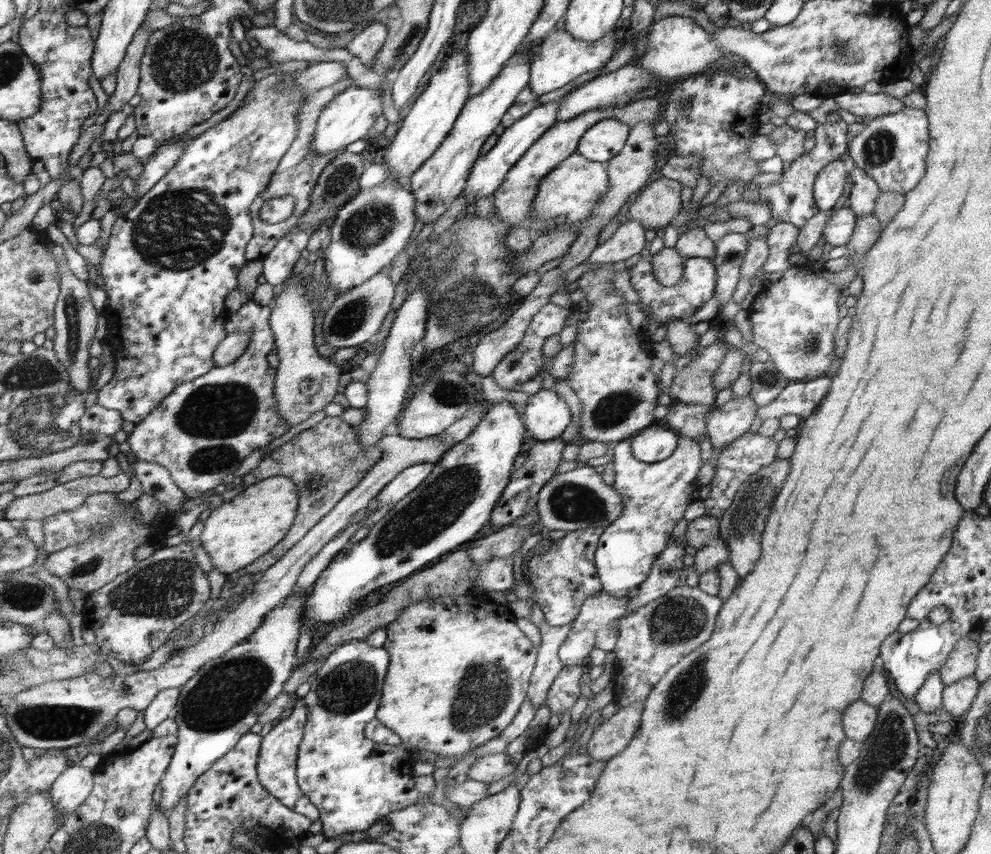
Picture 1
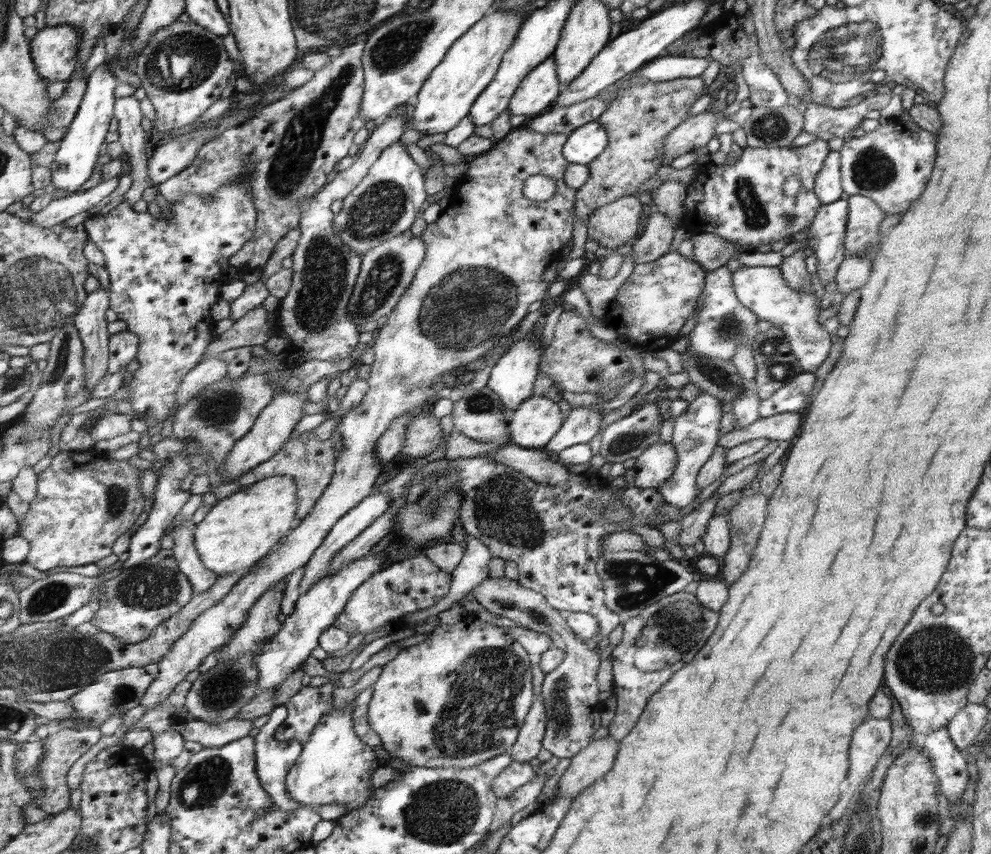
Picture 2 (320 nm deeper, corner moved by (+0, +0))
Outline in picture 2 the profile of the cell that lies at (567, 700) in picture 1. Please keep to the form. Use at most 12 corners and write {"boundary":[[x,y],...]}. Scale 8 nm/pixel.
{"boundary":[[505,576],[470,593],[496,617],[547,634],[542,748],[572,759],[601,727],[600,651],[543,594]]}

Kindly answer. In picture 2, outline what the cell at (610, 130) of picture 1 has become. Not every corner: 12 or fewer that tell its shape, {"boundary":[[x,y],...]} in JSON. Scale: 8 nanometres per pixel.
{"boundary":[[598,121],[568,134],[569,163],[588,164],[609,145]]}

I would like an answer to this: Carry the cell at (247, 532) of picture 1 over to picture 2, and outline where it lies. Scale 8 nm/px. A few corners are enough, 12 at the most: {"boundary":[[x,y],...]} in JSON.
{"boundary":[[290,476],[218,501],[194,529],[217,575],[252,568],[291,532]]}

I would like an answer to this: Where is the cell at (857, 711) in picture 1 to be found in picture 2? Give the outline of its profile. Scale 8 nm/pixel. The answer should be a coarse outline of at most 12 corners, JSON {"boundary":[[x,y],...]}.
{"boundary":[[889,718],[854,730],[847,778],[830,810],[841,819],[892,740]]}

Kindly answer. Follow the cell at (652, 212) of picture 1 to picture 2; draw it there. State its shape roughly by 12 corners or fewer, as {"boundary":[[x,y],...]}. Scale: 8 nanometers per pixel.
{"boundary":[[637,194],[591,214],[587,238],[622,247],[638,232]]}

